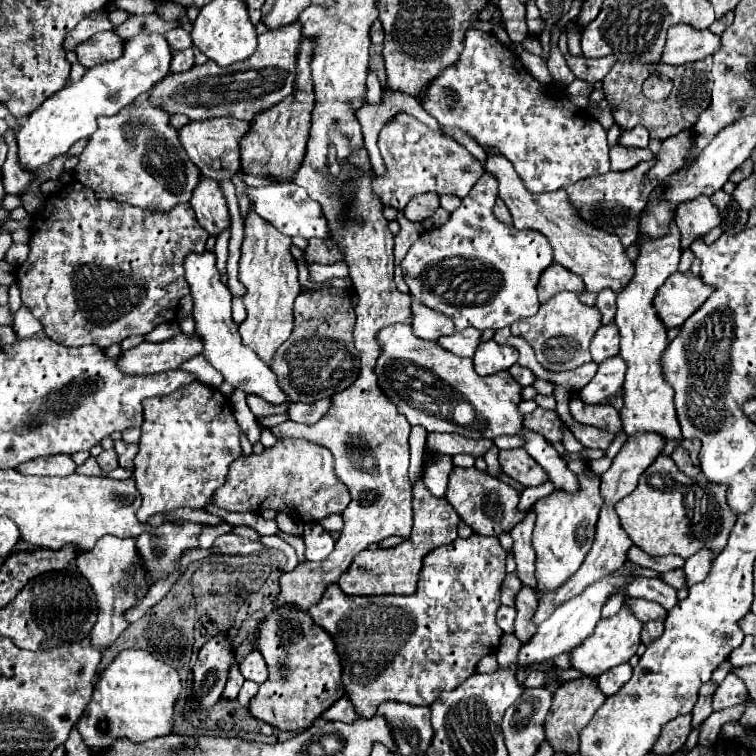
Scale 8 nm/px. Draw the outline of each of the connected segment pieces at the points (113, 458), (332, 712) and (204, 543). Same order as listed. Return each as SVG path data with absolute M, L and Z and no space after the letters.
M109 449L109 451L101 451L101 455L97 455L97 463L99 463L99 467L103 469L103 473L109 473L109 471L113 471L115 467L119 467L119 463L117 463L117 455L115 455L113 449Z
M341 697L339 701L335 701L335 703L323 713L323 719L327 719L327 721L345 721L345 723L351 723L351 721L357 721L359 715L357 715L353 703L351 703L347 697Z
M221 523L221 525L217 525L217 527L203 525L203 527L201 527L201 533L199 533L199 545L201 545L203 549L207 549L207 547L211 547L211 543L213 543L219 535L229 533L231 529L233 529L233 527L231 527L229 523Z

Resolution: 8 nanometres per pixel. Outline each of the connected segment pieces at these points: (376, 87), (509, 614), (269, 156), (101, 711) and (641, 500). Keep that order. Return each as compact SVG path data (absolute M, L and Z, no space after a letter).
M369 71L369 77L367 77L367 101L369 103L379 103L379 97L381 97L381 83L379 83L377 75L373 71Z
M501 605L495 617L497 617L497 625L499 625L503 631L513 631L513 621L515 621L515 607Z
M301 37L299 55L297 55L297 75L295 75L295 91L279 101L277 105L257 113L249 123L249 133L239 141L241 145L241 167L251 175L273 175L279 179L291 179L295 167L299 167L299 159L303 159L305 143L307 143L307 123L311 121L311 55L315 43L309 37Z
M127 649L95 681L93 697L81 715L77 729L87 745L99 753L105 751L117 737L127 737L133 743L149 741L173 731L173 709L181 693L179 673L141 649Z
M667 455L657 457L641 475L637 489L615 503L615 511L637 547L649 555L679 555L683 559L703 547L721 551L735 525L735 515L727 511L725 487L709 483L703 475L697 479L685 477Z

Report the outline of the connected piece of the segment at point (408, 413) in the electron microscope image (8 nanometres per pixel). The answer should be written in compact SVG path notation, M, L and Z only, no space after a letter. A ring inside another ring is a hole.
M409 323L385 327L377 333L377 341L381 345L381 355L375 365L379 387L387 399L397 405L399 413L405 415L409 425L423 425L427 431L439 433L461 433L471 439L495 439L519 431L519 425L523 423L523 415L517 411L521 387L509 371L481 377L473 369L473 359L453 355L439 343L415 337ZM459 403L469 403L475 409L475 423L481 417L481 427L473 427L473 423L455 423L453 411Z

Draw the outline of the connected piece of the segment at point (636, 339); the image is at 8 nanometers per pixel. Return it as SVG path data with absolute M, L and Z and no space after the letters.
M675 221L669 225L669 233L661 237L637 237L635 245L639 247L639 255L633 261L635 275L631 281L617 291L617 327L621 333L621 357L627 361L625 373L625 395L623 395L623 409L619 411L623 421L623 431L627 435L637 433L657 433L663 439L677 439L681 441L681 429L677 423L675 407L673 407L673 391L667 387L661 367L659 367L659 351L667 347L667 329L659 321L653 309L655 291L665 283L665 279L677 271L681 245L679 245L679 229Z

